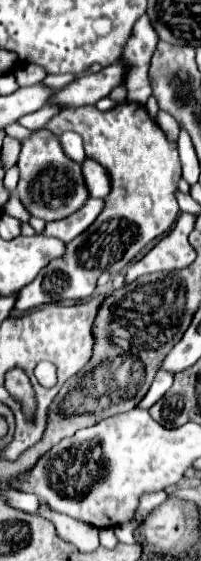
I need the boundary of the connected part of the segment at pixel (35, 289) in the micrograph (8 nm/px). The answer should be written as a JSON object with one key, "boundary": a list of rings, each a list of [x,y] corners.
{"boundary":[[[120,103],[110,111],[98,111],[94,105],[84,105],[84,107],[68,107],[64,111],[60,111],[56,117],[52,117],[44,129],[54,131],[54,135],[62,135],[66,131],[74,131],[84,139],[84,149],[86,149],[86,157],[94,159],[96,163],[100,163],[108,175],[110,175],[110,183],[112,189],[110,193],[104,197],[104,209],[98,215],[98,219],[78,237],[74,237],[70,243],[66,243],[66,255],[52,259],[50,265],[46,265],[42,269],[42,273],[38,273],[38,277],[28,283],[26,287],[22,287],[16,295],[16,309],[18,311],[28,311],[34,309],[38,305],[44,303],[56,303],[56,301],[64,301],[64,299],[86,299],[94,293],[96,289],[96,281],[98,277],[108,271],[108,273],[116,273],[120,269],[124,269],[150,241],[154,241],[156,237],[160,237],[162,233],[166,233],[176,217],[178,217],[178,203],[176,203],[176,193],[178,193],[178,181],[182,179],[182,165],[180,165],[180,157],[178,157],[178,145],[176,141],[170,141],[166,137],[166,133],[160,129],[158,123],[154,123],[146,111],[146,107],[142,103]]]}

